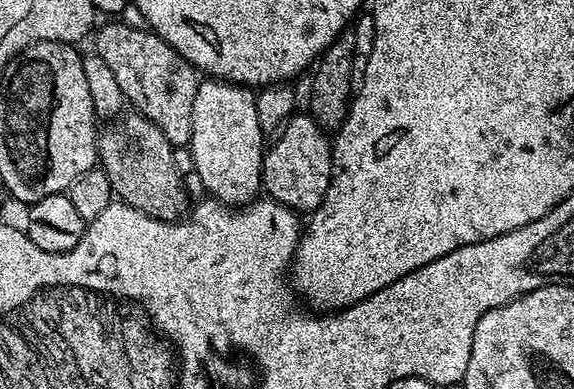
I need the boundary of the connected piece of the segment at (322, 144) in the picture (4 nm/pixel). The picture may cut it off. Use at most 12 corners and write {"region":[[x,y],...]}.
{"region":[[294,113],[268,144],[264,194],[316,211],[333,179],[333,143]]}

